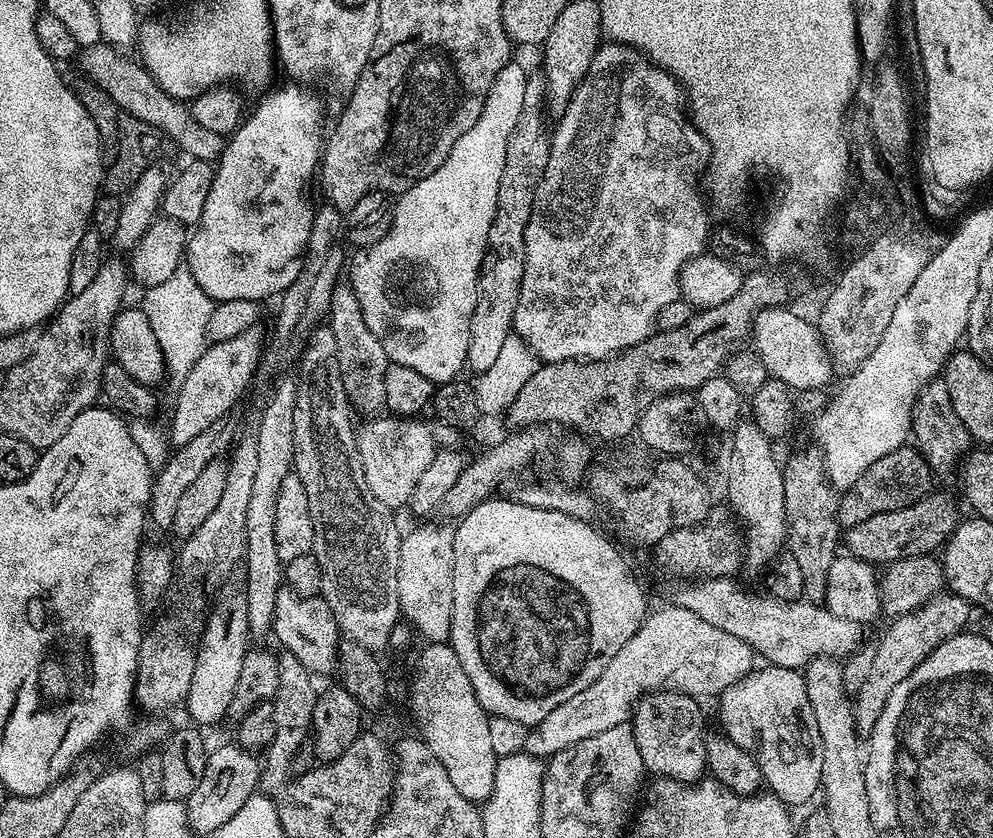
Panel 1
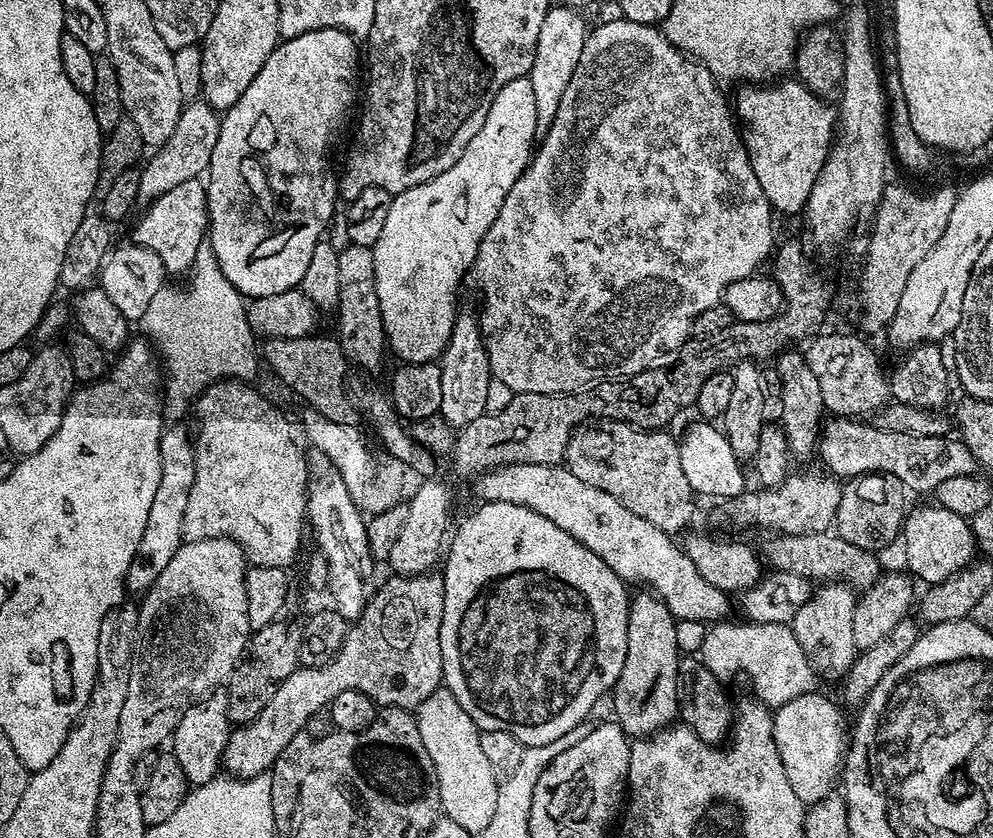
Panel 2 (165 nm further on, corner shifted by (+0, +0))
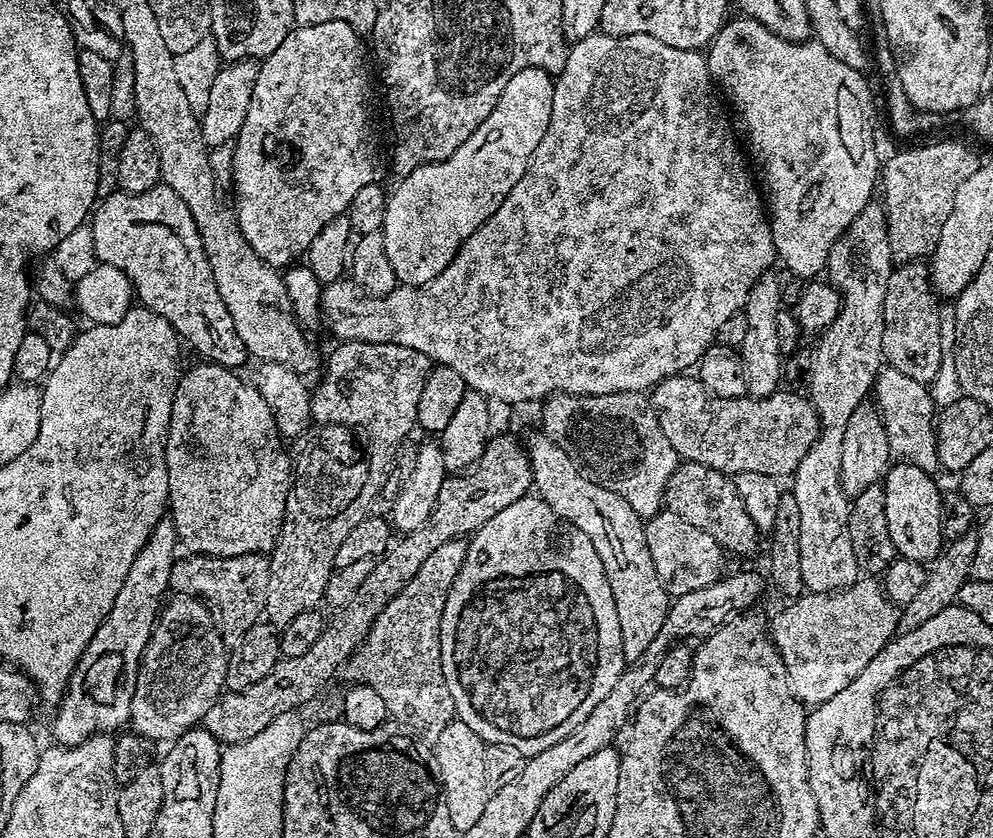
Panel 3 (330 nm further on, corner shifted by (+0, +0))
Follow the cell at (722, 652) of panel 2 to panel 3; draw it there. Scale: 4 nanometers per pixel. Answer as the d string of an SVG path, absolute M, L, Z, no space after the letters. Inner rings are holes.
M858 578L841 592L808 592L785 603L786 606L770 620L770 639L780 651L786 666L792 693L805 706L815 706L834 698L838 690L846 690L888 641L897 635L901 609L892 603L884 585L876 578Z

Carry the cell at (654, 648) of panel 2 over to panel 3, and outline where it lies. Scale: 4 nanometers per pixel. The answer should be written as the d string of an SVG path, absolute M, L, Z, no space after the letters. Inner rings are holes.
M536 430L526 440L528 461L532 467L532 483L535 495L547 502L550 510L564 520L569 520L598 550L606 578L610 582L610 594L614 594L614 610L618 610L618 630L622 630L622 650L628 662L642 658L649 643L658 635L666 621L670 597L654 570L654 558L650 558L650 546L646 546L645 521L614 490L593 480L581 465L562 450L543 431Z

